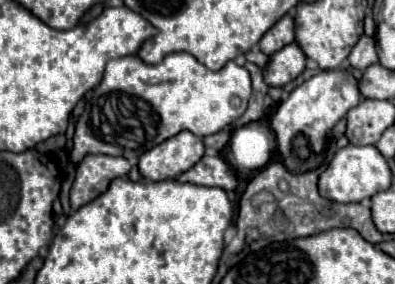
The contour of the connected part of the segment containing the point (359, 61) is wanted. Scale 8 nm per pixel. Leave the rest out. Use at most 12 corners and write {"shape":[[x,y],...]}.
{"shape":[[363,35],[349,55],[351,67],[365,71],[379,61],[375,37]]}

